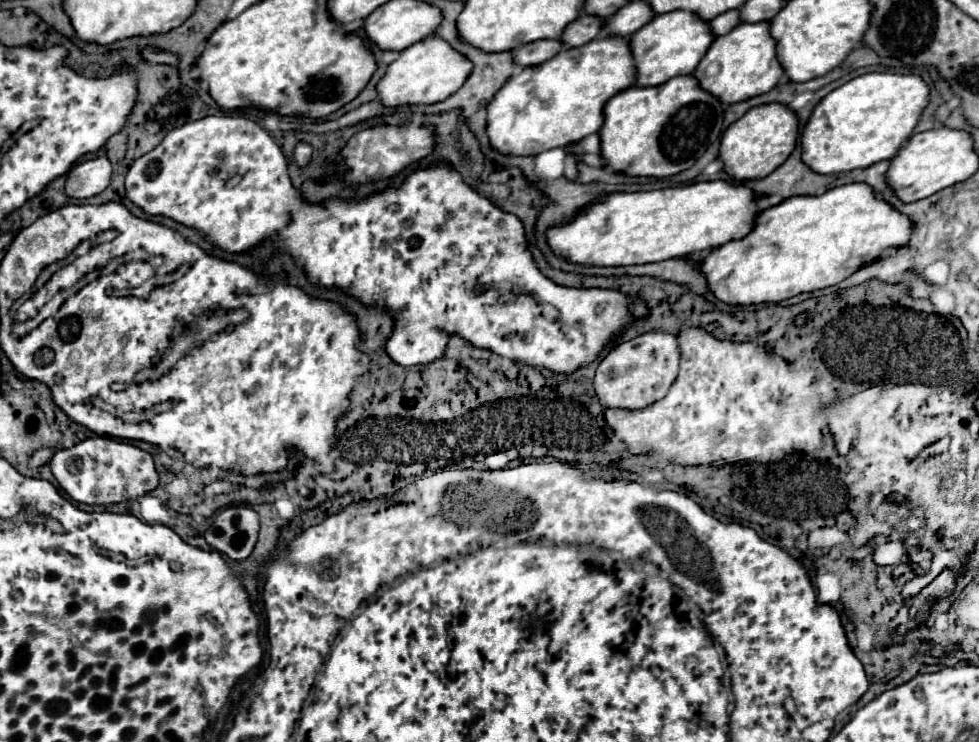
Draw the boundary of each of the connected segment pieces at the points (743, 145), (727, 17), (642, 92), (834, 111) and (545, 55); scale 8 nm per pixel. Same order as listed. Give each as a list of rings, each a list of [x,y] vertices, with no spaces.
[[[767,103],[753,107],[739,121],[729,125],[721,139],[719,159],[725,163],[725,171],[737,181],[767,177],[775,167],[779,167],[795,149],[799,137],[799,119],[783,103]]]
[[[733,9],[733,11],[727,11],[727,13],[719,15],[719,17],[715,17],[711,21],[711,27],[713,27],[713,33],[715,35],[727,35],[739,23],[741,23],[741,11],[739,9]]]
[[[679,75],[667,83],[655,87],[629,87],[609,99],[605,107],[605,123],[599,131],[601,137],[601,155],[615,171],[627,175],[645,175],[645,177],[671,177],[695,165],[695,161],[707,151],[711,143],[721,137],[723,131],[723,103],[703,91],[695,75]]]
[[[865,73],[831,91],[803,129],[803,161],[815,173],[843,173],[893,159],[929,105],[929,85],[913,73]]]
[[[541,39],[535,43],[527,43],[519,49],[515,49],[515,63],[521,67],[539,65],[551,57],[555,57],[563,49],[561,39]]]

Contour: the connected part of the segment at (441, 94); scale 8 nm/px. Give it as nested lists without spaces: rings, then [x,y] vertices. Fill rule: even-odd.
[[[431,35],[403,49],[399,59],[387,67],[387,75],[377,85],[379,101],[385,107],[439,103],[449,95],[453,95],[467,81],[467,77],[471,75],[471,69],[473,69],[473,63],[465,55],[455,51],[445,39]]]

